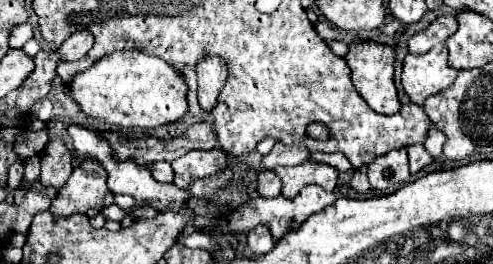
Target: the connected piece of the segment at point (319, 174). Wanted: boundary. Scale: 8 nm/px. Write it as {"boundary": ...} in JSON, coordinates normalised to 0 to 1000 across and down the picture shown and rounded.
{"boundary":[[[615,610],[594,633],[558,633],[554,640],[562,670],[574,693],[570,739],[582,754],[594,754],[615,708],[623,701],[647,701],[659,723],[675,723],[684,693],[684,648],[671,625],[655,617],[635,617],[635,610]]]}

